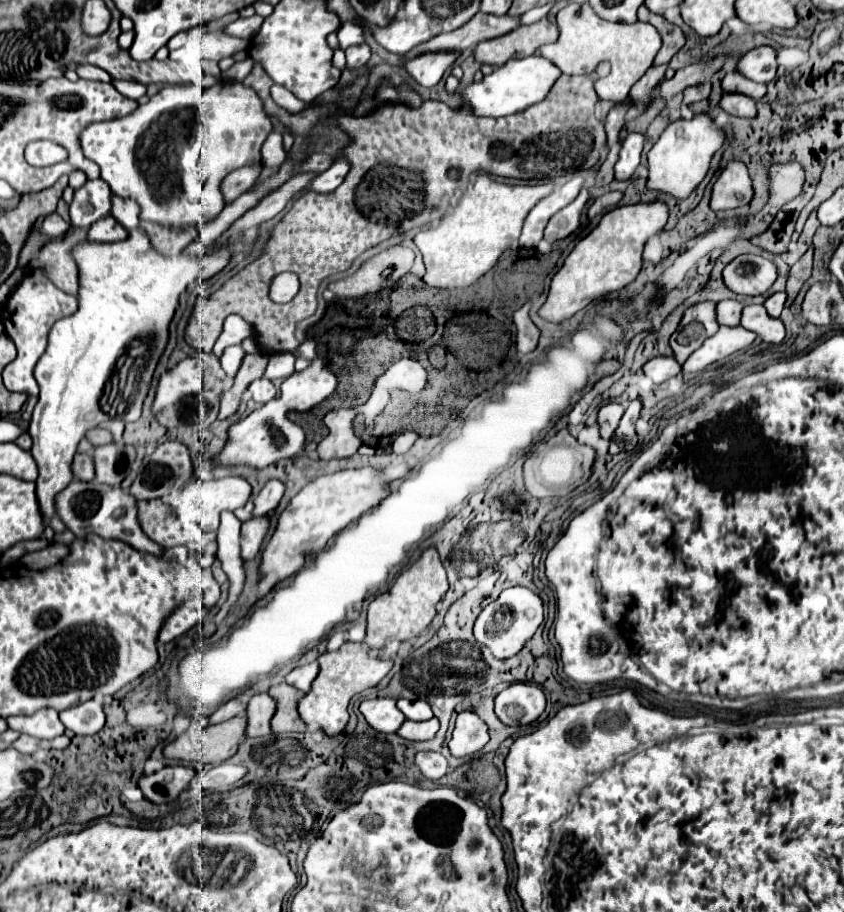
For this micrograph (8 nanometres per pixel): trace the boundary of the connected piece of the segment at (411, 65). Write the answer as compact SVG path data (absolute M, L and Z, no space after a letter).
M449 51L427 53L417 59L411 59L405 69L409 77L421 87L435 87L441 81L445 69L457 59L457 55L459 53L449 53Z

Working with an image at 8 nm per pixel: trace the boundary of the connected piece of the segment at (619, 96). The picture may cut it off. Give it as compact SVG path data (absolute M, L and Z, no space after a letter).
M569 3L567 7L563 7L557 13L557 27L559 27L559 39L551 45L543 45L539 53L553 65L557 65L563 75L589 75L597 69L601 61L609 61L611 73L595 81L595 91L599 99L613 103L621 103L627 99L631 87L653 65L653 59L661 49L661 37L653 25L641 21L631 25L605 21L595 13L591 13L591 7L587 3L585 5Z

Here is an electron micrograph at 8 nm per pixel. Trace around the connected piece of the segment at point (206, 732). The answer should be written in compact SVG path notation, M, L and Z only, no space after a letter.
M237 715L219 725L205 729L189 729L171 741L163 753L169 759L199 761L203 765L217 765L237 753L239 743L245 739L247 717Z

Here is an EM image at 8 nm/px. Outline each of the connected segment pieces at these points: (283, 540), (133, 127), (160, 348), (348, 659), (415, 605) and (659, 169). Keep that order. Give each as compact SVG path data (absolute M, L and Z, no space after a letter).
M371 467L345 469L331 475L317 477L305 485L279 515L277 527L261 553L259 575L277 575L277 583L295 575L303 563L307 551L323 551L333 535L357 521L365 511L369 511L377 499L385 497L385 487L373 487L379 471Z
M219 81L209 89L167 85L131 115L87 125L79 141L83 153L99 165L101 179L107 181L111 191L139 203L141 219L169 227L187 227L205 225L219 215L223 205L217 205L217 187L231 171L261 163L261 145L271 131L273 123L251 87L235 81Z
M137 229L131 231L125 241L85 241L73 249L73 257L79 265L79 309L73 315L57 321L49 331L47 351L35 367L35 379L39 383L41 393L33 411L33 419L29 423L29 435L33 437L31 455L39 465L39 477L35 481L37 501L45 525L49 525L51 517L57 515L57 493L75 479L71 465L77 453L77 445L87 435L87 431L109 419L119 417L121 421L131 423L141 417L143 401L149 393L153 373L169 341L169 325L179 307L181 293L199 277L211 279L213 275L223 271L235 257L249 257L255 241L257 235L237 235L221 245L207 247L203 257L191 257L185 253L163 255L151 245L147 233L143 229Z
M345 643L333 653L323 653L319 657L319 675L313 681L311 691L299 701L299 715L307 725L317 725L327 735L339 735L347 725L347 703L353 695L375 687L393 667L391 659L371 657L363 643Z
M429 547L421 553L421 557L407 567L395 581L395 585L377 595L369 603L367 611L367 637L365 643L371 649L383 649L389 641L407 641L417 637L435 617L435 605L447 593L447 575L439 561L439 553L435 547Z
M705 113L695 115L691 121L681 119L671 123L647 153L647 167L649 167L647 189L673 195L675 199L687 199L693 193L693 189L703 181L709 163L715 151L723 145L723 141L725 133L721 129L713 129L713 123Z

